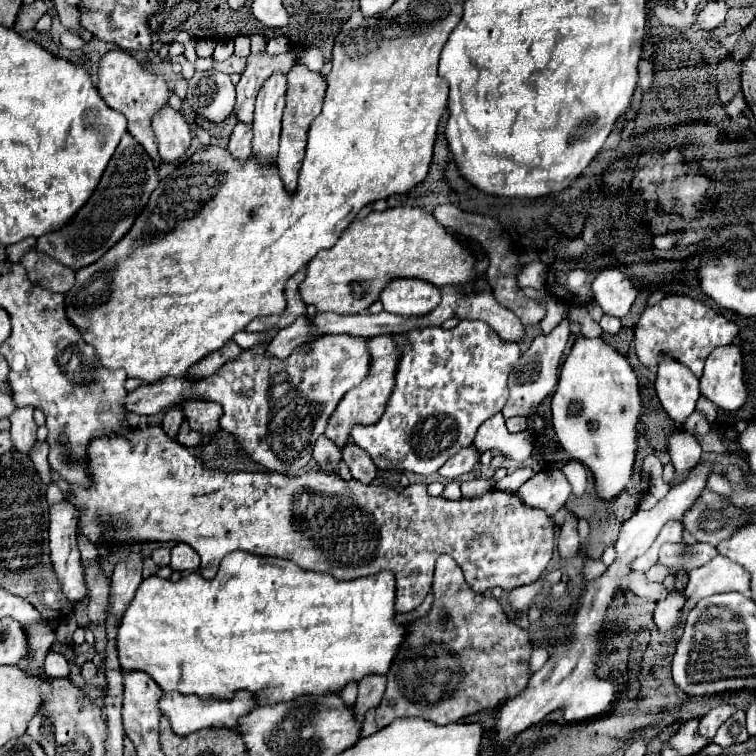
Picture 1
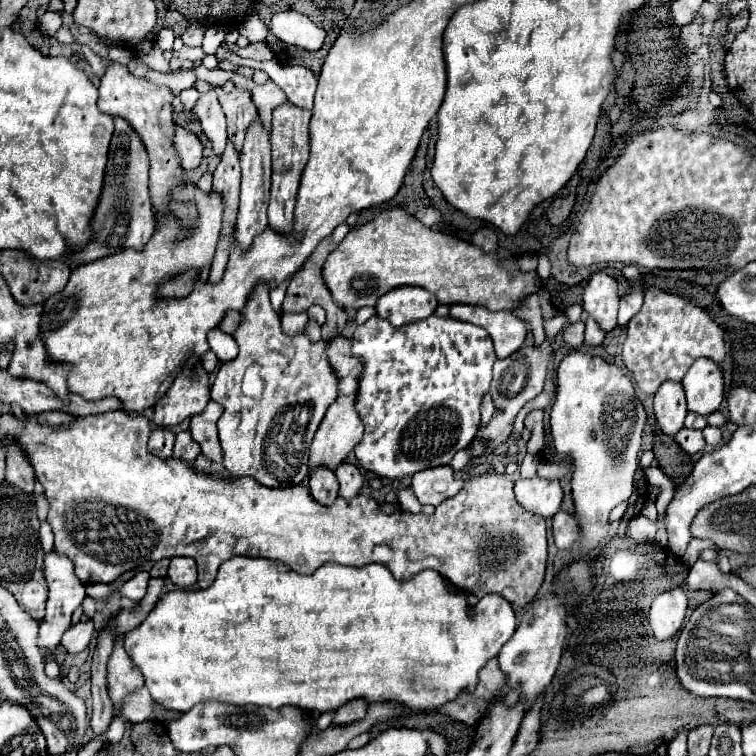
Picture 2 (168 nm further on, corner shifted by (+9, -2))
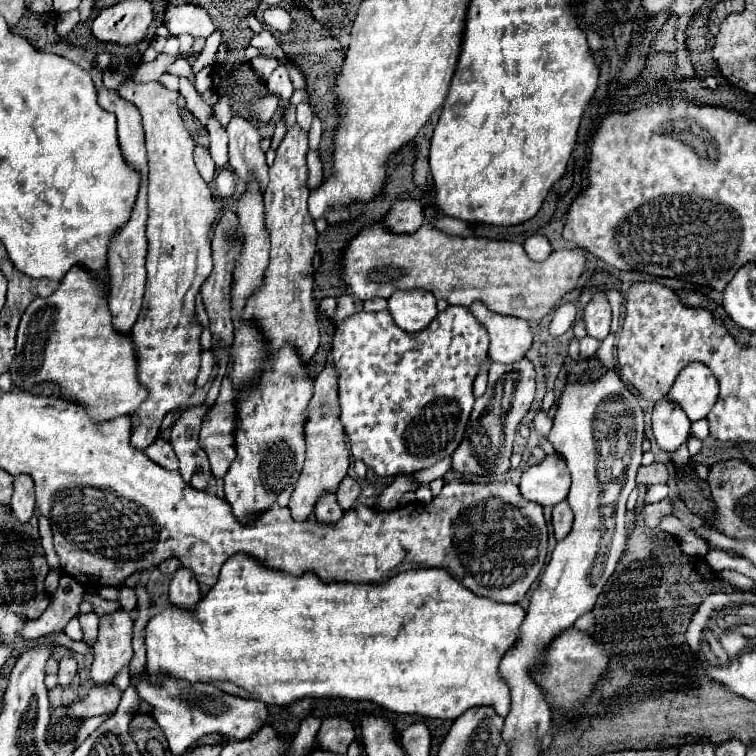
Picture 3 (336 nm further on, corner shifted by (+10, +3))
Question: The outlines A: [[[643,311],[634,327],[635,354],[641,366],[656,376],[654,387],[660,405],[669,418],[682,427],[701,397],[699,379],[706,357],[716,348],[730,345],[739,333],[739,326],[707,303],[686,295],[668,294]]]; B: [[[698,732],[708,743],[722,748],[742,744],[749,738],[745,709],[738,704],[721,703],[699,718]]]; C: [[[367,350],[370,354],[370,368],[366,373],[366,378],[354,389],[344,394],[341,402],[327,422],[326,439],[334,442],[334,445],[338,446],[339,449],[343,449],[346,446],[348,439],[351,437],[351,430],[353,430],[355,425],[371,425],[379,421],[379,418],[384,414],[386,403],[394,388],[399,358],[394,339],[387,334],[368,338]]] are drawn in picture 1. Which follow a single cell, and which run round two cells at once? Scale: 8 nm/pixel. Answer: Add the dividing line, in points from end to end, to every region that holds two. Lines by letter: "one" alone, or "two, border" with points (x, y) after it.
A: two, border (656, 375), (658, 361), (666, 355), (685, 365), (699, 378)
B: two, border (738, 706), (717, 728), (712, 739), (713, 742)
C: one

